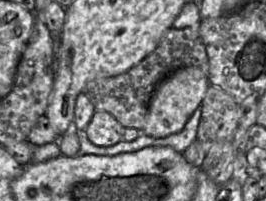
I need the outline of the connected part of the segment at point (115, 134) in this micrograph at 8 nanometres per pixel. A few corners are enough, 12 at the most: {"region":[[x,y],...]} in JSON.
{"region":[[95,111],[83,133],[92,144],[123,141],[124,130],[109,113]]}

